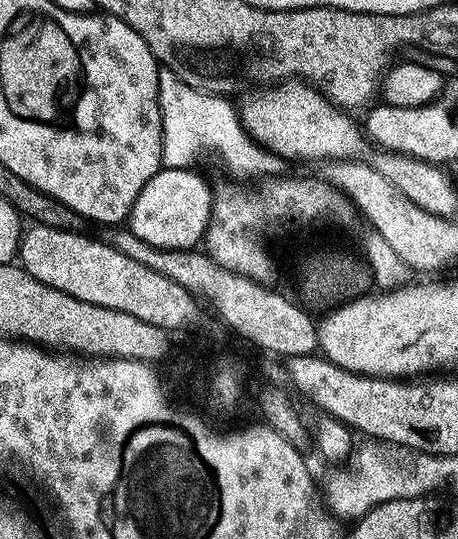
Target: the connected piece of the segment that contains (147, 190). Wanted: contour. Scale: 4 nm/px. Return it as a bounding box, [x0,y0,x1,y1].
[130,168,213,249]

